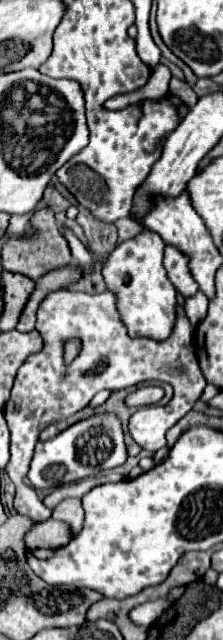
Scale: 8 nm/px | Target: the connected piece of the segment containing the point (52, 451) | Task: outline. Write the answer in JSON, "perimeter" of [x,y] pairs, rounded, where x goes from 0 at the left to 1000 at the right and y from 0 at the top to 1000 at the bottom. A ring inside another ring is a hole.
{"perimeter":[[[426,647],[372,659],[309,666],[300,672],[283,672],[274,678],[256,678],[211,691],[166,691],[121,747],[157,766],[247,763],[265,756],[426,744],[426,738],[453,734],[525,731],[561,719],[570,719],[570,703],[552,691],[543,659],[507,647]]]}

